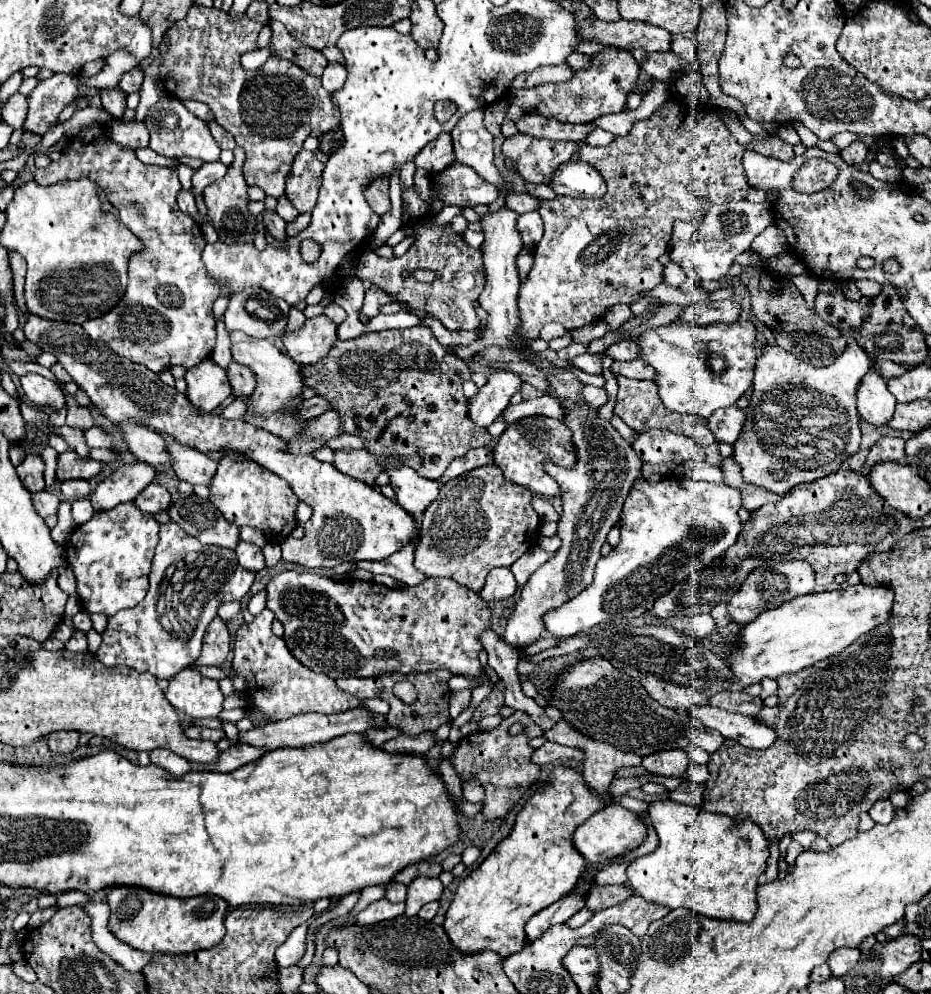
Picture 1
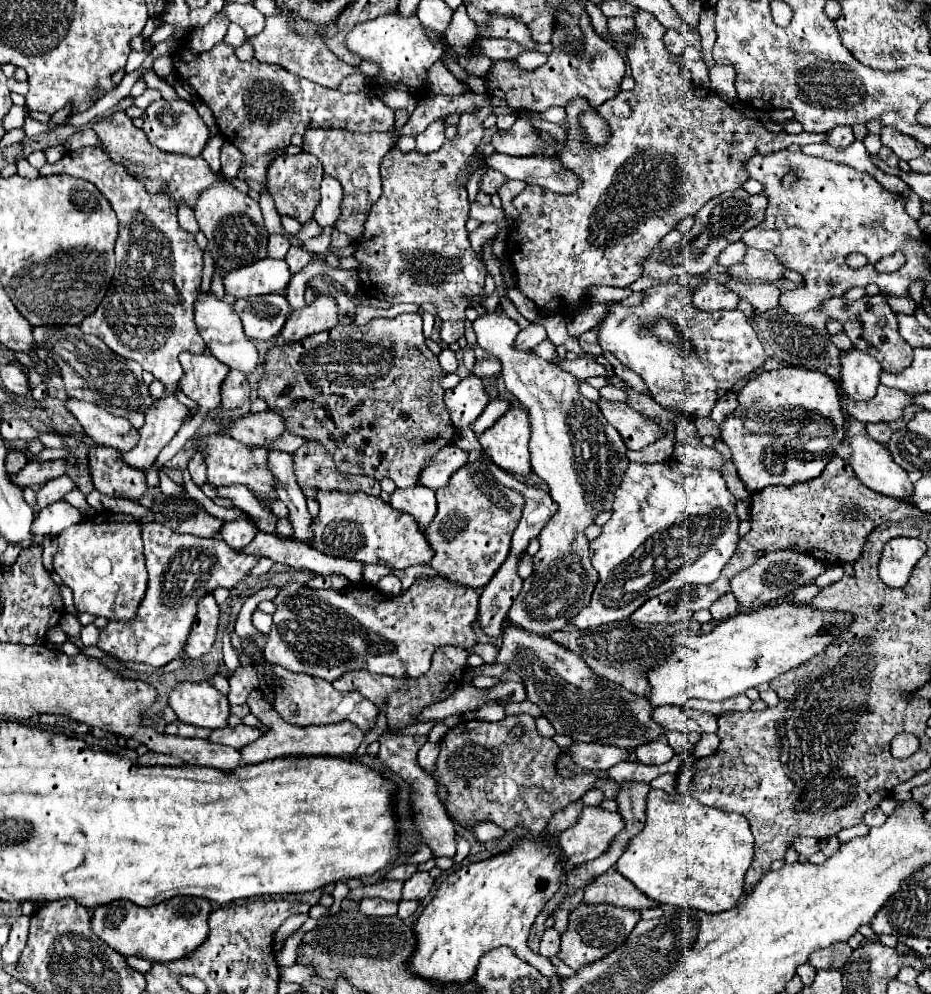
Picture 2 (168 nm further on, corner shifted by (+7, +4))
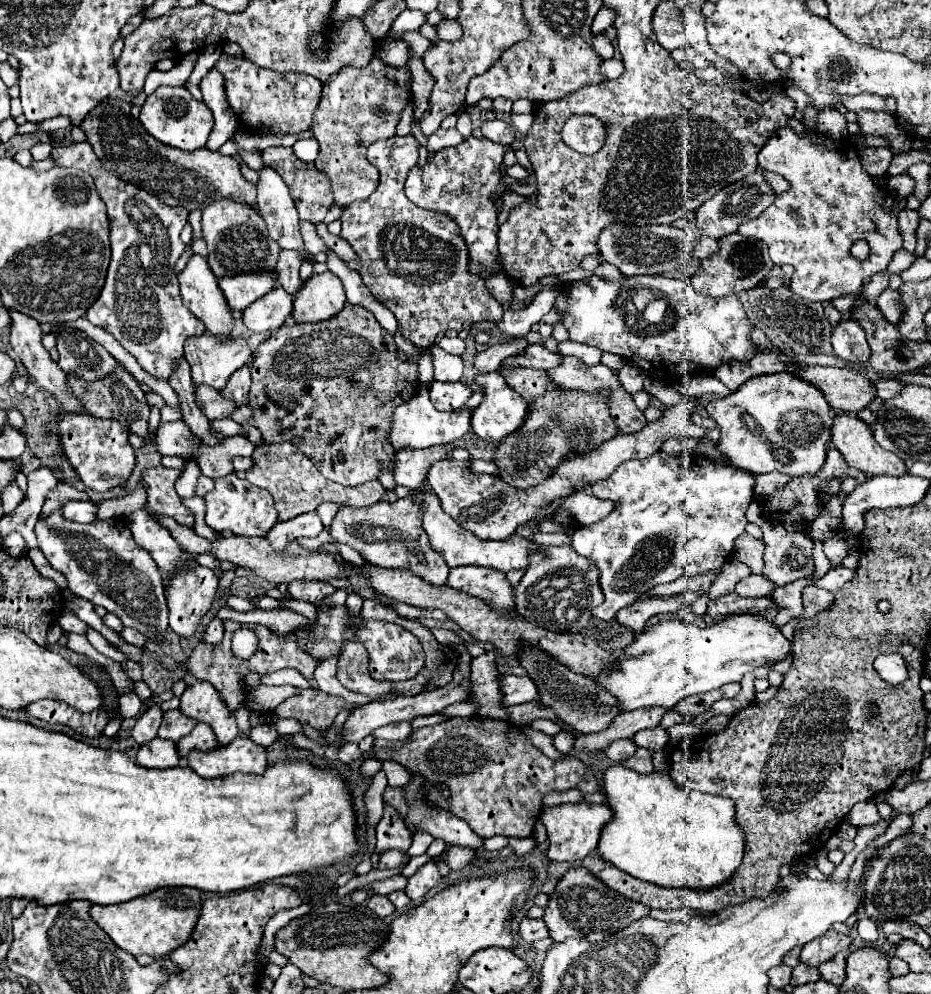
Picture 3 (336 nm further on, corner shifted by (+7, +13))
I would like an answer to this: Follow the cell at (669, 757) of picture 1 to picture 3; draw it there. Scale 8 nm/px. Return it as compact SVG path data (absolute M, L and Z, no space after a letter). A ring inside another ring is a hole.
M655 726L655 728L645 728L641 732L637 732L633 736L633 742L641 748L647 748L651 752L657 752L657 750L663 750L665 744L669 742L669 734L665 728L661 726Z

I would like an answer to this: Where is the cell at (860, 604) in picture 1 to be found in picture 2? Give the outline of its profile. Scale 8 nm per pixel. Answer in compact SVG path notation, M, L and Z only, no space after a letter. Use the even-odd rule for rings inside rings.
M777 603L751 613L739 613L703 635L677 633L673 637L675 651L667 657L665 665L657 665L649 671L649 701L655 707L685 707L693 697L723 701L741 695L749 687L771 681L825 651L853 619L855 615L849 611L825 611L811 605Z

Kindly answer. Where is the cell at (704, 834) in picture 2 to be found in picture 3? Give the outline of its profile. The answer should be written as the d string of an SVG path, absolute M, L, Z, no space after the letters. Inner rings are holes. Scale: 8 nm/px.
M621 764L611 766L603 774L603 792L609 808L613 810L611 822L603 826L597 852L615 868L631 874L633 878L665 886L665 888L695 888L705 890L723 884L743 860L745 838L735 824L735 806L729 798L703 794L675 782L669 772L639 774Z

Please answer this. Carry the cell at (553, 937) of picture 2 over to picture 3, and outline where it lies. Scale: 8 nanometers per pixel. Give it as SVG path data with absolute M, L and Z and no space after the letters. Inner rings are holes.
M527 916L519 924L519 934L525 942L535 942L535 940L541 940L541 938L549 936L543 920L531 920Z

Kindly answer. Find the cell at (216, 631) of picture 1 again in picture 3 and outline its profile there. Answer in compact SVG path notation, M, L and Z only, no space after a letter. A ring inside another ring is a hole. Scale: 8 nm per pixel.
M195 564L193 570L185 574L177 574L177 578L169 578L169 586L165 586L165 596L169 604L169 626L179 636L193 636L201 618L209 612L213 598L217 592L217 576L211 568Z

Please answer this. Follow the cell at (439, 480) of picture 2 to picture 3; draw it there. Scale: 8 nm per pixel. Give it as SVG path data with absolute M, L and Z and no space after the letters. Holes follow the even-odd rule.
M431 446L425 450L401 450L393 460L393 478L397 486L419 488L427 480L429 466L443 460L453 446Z

